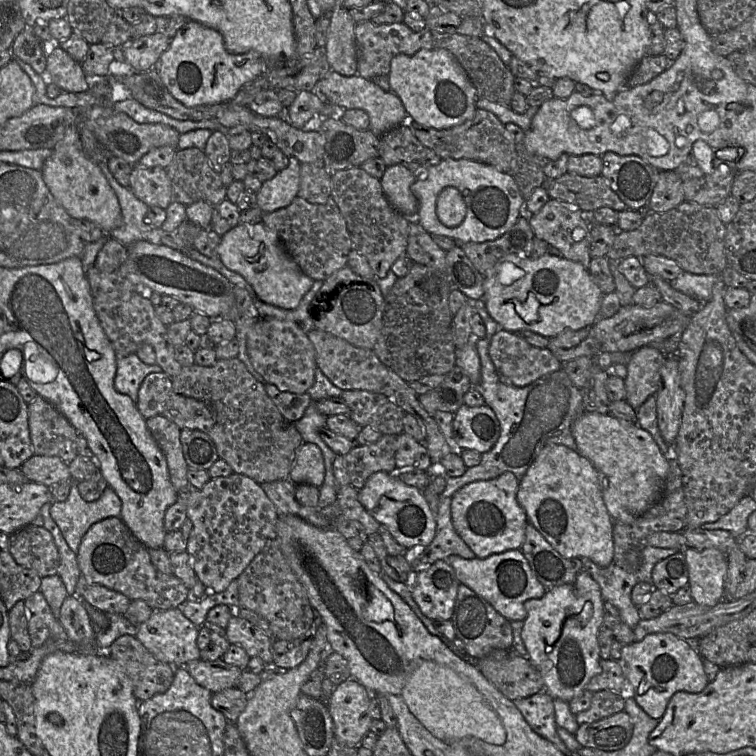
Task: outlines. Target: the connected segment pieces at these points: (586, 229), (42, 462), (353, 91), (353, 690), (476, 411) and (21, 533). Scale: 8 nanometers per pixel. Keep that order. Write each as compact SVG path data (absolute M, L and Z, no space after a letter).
M550 198L537 213L526 215L528 215L528 222L536 238L546 241L550 247L557 249L564 258L589 268L592 258L589 251L592 224L583 218L583 212L580 208Z
M34 454L21 465L20 470L28 481L48 487L71 480L68 463L58 457Z
M333 70L317 82L316 91L324 98L324 102L343 109L362 109L369 116L369 130L380 137L390 129L407 124L410 121L401 100L392 92L384 91L372 80L365 79L358 74L343 76Z
M348 679L337 685L330 695L327 708L334 724L335 739L350 746L361 746L361 740L369 732L372 722L369 716L371 692L355 679Z
M462 405L454 413L453 428L454 449L470 449L481 454L493 448L501 432L499 420L488 405Z
M27 525L9 537L8 551L20 566L39 575L40 578L57 575L60 557L52 534L45 527Z

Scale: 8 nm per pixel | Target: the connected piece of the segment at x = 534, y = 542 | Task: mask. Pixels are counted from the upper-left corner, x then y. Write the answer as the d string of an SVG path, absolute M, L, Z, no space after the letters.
M530 522L519 550L534 576L547 590L563 584L574 584L577 574L584 570L580 558L562 556Z

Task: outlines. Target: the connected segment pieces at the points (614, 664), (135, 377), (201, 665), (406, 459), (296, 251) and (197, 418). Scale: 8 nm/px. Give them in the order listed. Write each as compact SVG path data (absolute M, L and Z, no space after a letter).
M600 659L601 673L591 678L585 690L597 692L600 690L610 690L620 694L624 699L633 697L631 687L628 685L623 674L623 666L618 660Z
M135 354L117 357L114 387L121 394L129 396L135 403L138 391L145 377L151 373L163 372L157 364L147 365Z
M199 659L179 667L185 667L200 686L212 693L236 687L242 673L239 667L227 664L220 659L214 661Z
M402 433L398 436L396 466L397 471L417 469L427 472L433 466L433 463L424 443Z
M297 196L289 206L264 213L261 223L277 233L287 254L314 281L324 282L334 272L347 266L353 244L345 219L331 197L323 204L313 204Z
M236 357L230 359L216 360L213 365L208 367L199 366L197 364L182 367L181 372L177 376L172 378L171 395L162 413L162 416L172 421L180 429L194 429L206 433L213 440L219 458L227 462L234 473L246 475L259 484L289 479L289 474L295 460L296 452L304 443L302 436L296 429L295 425L288 422L281 415L278 408L267 395L264 386L260 382L258 382L253 377L253 375L251 375L251 373L247 370L246 366Z

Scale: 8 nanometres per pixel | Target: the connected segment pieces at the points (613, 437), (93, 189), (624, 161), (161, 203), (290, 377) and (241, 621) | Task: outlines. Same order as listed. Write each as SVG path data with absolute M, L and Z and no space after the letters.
M585 411L575 420L572 434L577 451L587 458L598 472L603 500L614 522L630 523L660 500L669 472L669 461L648 431L634 422L620 420L610 414Z
M77 124L66 127L62 139L52 149L41 173L51 194L72 219L87 219L106 234L122 224L118 199L100 168L84 153Z
M606 152L602 156L603 176L610 188L633 211L645 211L657 182L659 170L651 166L647 161L637 155L619 155Z
M133 167L130 188L133 194L148 206L166 209L172 202L172 185L167 171L161 167Z
M259 319L248 332L247 353L255 370L280 391L304 394L315 382L317 361L314 346L307 333L293 322Z
M234 615L225 629L230 644L242 647L250 657L259 657L273 665L272 639L248 620Z

